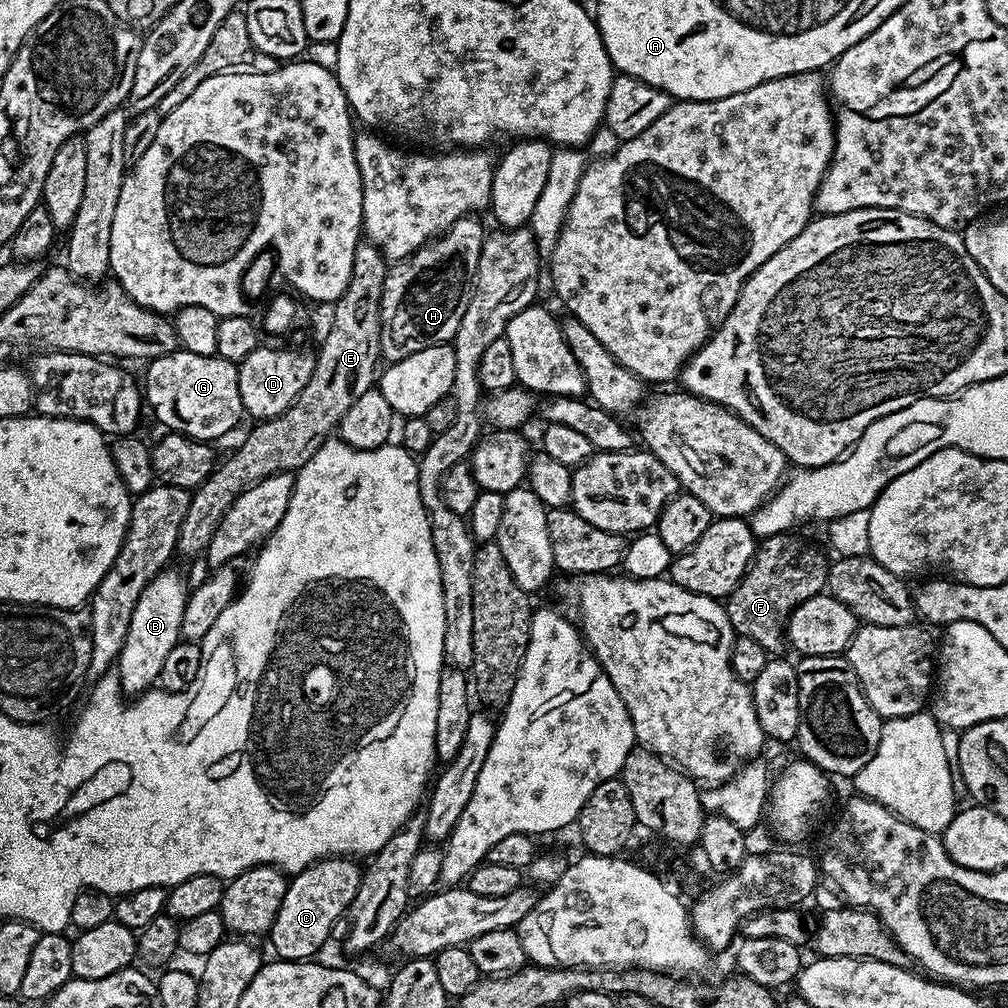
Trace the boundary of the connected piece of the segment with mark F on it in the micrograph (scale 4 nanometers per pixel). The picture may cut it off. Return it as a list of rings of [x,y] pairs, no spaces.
[[[781,534],[778,536],[765,536],[759,541],[756,556],[752,564],[738,582],[738,586],[726,598],[728,617],[732,623],[732,631],[736,636],[754,638],[758,646],[762,646],[770,654],[776,654],[780,647],[786,644],[786,629],[788,627],[788,616],[802,602],[821,595],[828,583],[829,557],[824,557],[812,544],[792,536],[796,534]]]

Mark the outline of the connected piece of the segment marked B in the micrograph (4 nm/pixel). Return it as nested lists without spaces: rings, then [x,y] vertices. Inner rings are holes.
[[[172,571],[159,572],[150,582],[150,586],[142,590],[138,606],[134,606],[134,615],[130,619],[129,630],[118,659],[120,687],[125,693],[139,694],[149,691],[159,681],[162,665],[165,664],[170,650],[181,643],[182,614],[186,614],[190,584],[184,581],[182,573]]]

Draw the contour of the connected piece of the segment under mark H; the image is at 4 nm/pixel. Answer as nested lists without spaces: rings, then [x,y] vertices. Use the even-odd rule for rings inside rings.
[[[476,220],[454,222],[447,232],[389,267],[380,303],[380,354],[385,361],[401,360],[456,337],[458,322],[462,322],[470,302],[486,235],[486,228]]]

